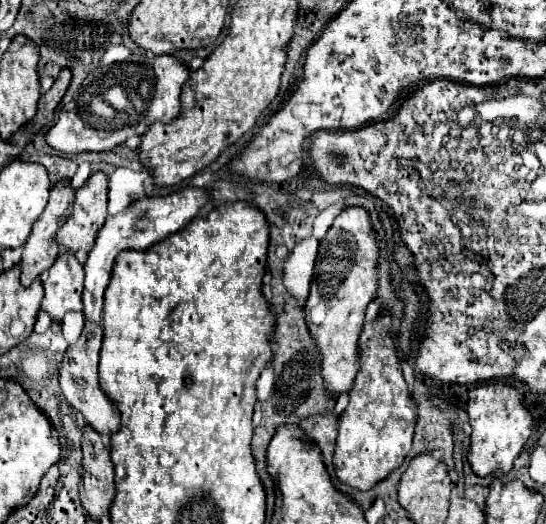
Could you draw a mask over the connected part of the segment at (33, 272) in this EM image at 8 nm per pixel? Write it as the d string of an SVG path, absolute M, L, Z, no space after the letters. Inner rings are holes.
M61 181L51 189L51 199L47 203L47 209L43 211L43 215L39 217L39 221L35 221L35 229L31 231L31 237L27 239L27 243L23 245L23 257L21 257L21 285L31 285L39 275L43 275L57 259L59 247L55 245L55 233L57 229L67 221L69 213L71 213L71 201L75 199L75 191L71 189L69 181Z

